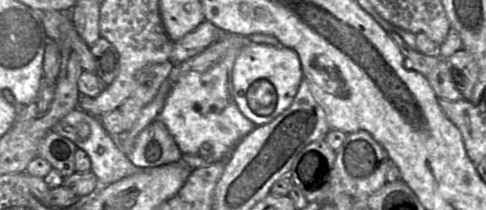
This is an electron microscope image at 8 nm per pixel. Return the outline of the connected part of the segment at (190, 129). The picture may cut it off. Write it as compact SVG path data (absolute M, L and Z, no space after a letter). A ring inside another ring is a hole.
M241 49L229 50L217 64L204 72L190 71L180 75L172 86L158 115L157 119L164 123L183 153L182 159L193 169L228 158L238 142L256 127L251 120L243 115L234 99L232 74L234 62L240 51ZM204 143L211 145L211 157L204 158L199 155L199 150Z

